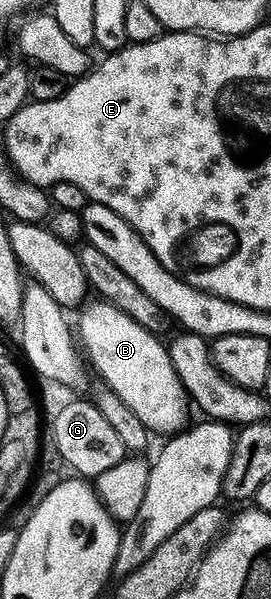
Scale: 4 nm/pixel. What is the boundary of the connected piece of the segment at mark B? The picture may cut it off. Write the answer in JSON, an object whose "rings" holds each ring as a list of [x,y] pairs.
{"rings":[[[108,302],[99,303],[86,303],[80,309],[81,317],[75,320],[75,332],[88,363],[97,367],[98,374],[109,383],[108,391],[126,403],[150,433],[182,431],[187,424],[185,419],[189,416],[191,401],[175,374],[168,347],[123,310]]]}

